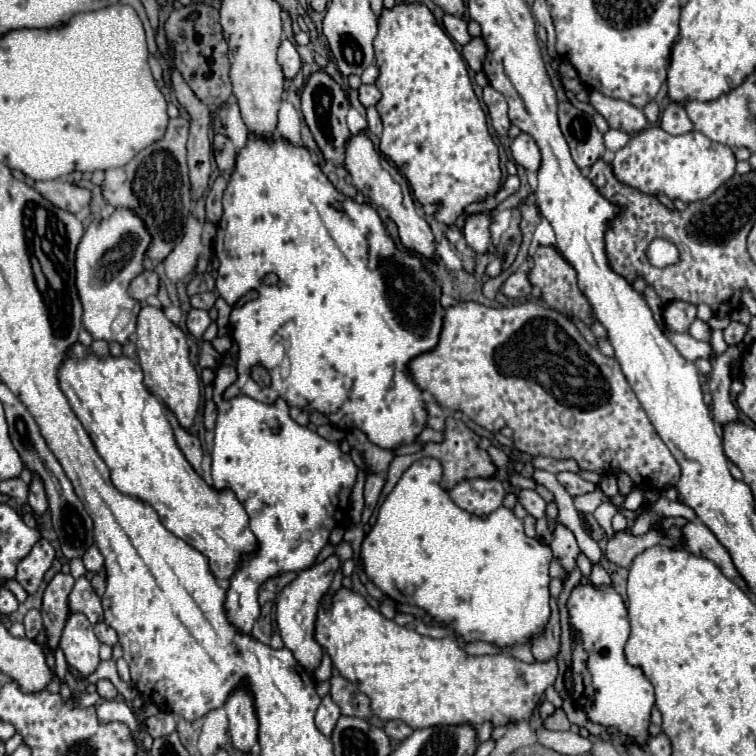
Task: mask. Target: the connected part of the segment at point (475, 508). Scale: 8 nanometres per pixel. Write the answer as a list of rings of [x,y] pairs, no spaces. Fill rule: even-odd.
[[[472,478],[456,484],[450,496],[458,508],[474,516],[488,516],[502,506],[506,492],[496,478]]]

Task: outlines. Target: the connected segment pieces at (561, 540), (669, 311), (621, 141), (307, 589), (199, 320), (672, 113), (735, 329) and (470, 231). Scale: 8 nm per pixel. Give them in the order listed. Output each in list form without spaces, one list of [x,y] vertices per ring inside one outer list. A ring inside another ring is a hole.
[[[556,526],[554,528],[554,540],[552,540],[550,548],[552,548],[554,560],[570,574],[576,568],[576,558],[580,554],[580,548],[578,548],[574,534],[564,526]]]
[[[672,302],[670,306],[664,306],[662,316],[664,316],[666,328],[674,332],[686,332],[690,322],[696,320],[696,306],[688,302]]]
[[[608,130],[608,132],[604,134],[604,144],[606,144],[606,148],[612,150],[612,152],[620,150],[628,140],[630,140],[630,136],[628,136],[626,132],[622,132],[622,130]]]
[[[328,556],[322,564],[316,564],[308,570],[302,570],[288,586],[282,588],[276,600],[276,624],[284,642],[284,648],[288,648],[298,664],[304,664],[308,672],[314,672],[320,662],[322,662],[322,648],[314,640],[314,622],[316,622],[316,612],[318,612],[318,602],[320,598],[328,592],[330,582],[340,566],[338,556]]]
[[[192,308],[192,310],[188,312],[186,326],[188,326],[188,332],[190,332],[194,338],[200,338],[200,336],[206,332],[208,324],[210,324],[210,316],[208,316],[206,310],[196,310],[196,308]]]
[[[670,102],[660,116],[660,128],[668,134],[686,134],[692,130],[692,122],[688,120],[682,104]]]
[[[730,322],[728,328],[724,330],[724,342],[726,344],[740,344],[744,334],[746,334],[746,330],[748,330],[748,326],[738,324],[738,322]]]
[[[488,212],[466,216],[462,234],[464,234],[468,248],[474,250],[476,254],[484,254],[490,250],[490,246],[492,246],[490,226],[492,226],[492,216]]]

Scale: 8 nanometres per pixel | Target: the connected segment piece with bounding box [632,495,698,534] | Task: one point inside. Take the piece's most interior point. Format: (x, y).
(664, 508)

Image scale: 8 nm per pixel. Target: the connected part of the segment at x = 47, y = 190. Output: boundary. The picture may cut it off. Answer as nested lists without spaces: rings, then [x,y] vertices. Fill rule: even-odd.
[[[50,180],[50,182],[36,182],[34,188],[54,206],[68,210],[72,214],[80,212],[84,206],[90,204],[92,200],[92,192],[88,188],[70,184],[70,182],[58,182],[58,180]]]

